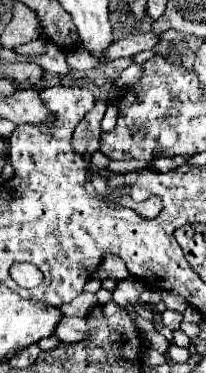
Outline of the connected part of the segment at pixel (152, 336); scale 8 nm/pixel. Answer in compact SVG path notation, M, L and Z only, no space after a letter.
M147 330L145 340L147 340L149 348L155 348L155 350L159 350L159 352L167 352L167 348L169 348L169 342L167 342L165 336L159 334L157 330Z

